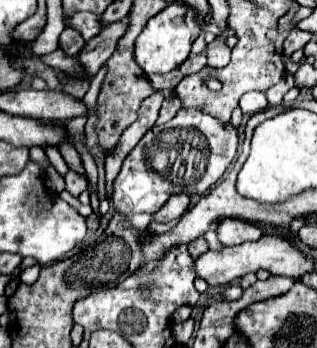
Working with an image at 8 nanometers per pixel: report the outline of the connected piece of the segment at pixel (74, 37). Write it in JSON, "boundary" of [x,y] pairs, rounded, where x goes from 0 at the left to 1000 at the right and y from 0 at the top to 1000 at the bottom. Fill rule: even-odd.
{"boundary":[[[205,80],[199,86],[199,98],[186,109],[186,138],[211,144],[211,155],[224,155],[224,161],[243,161],[262,132],[268,132],[268,115],[262,115],[249,86],[237,86],[237,80]]]}

